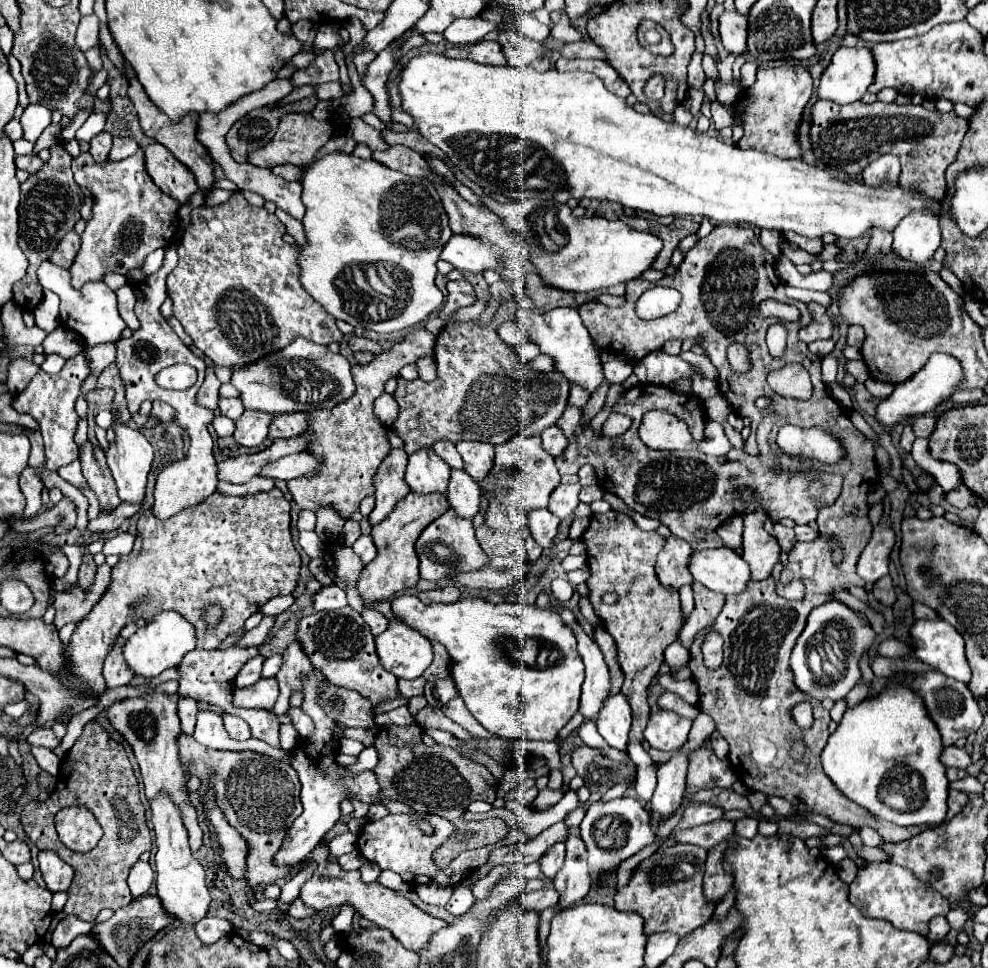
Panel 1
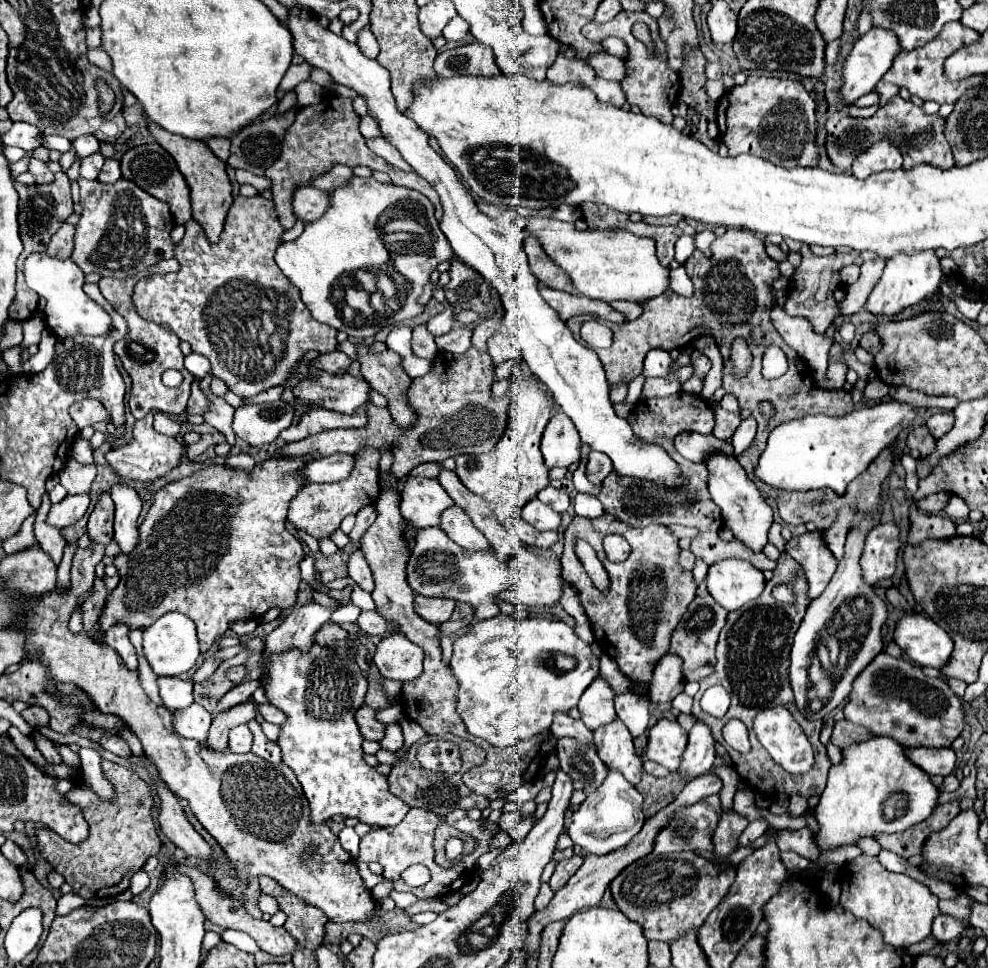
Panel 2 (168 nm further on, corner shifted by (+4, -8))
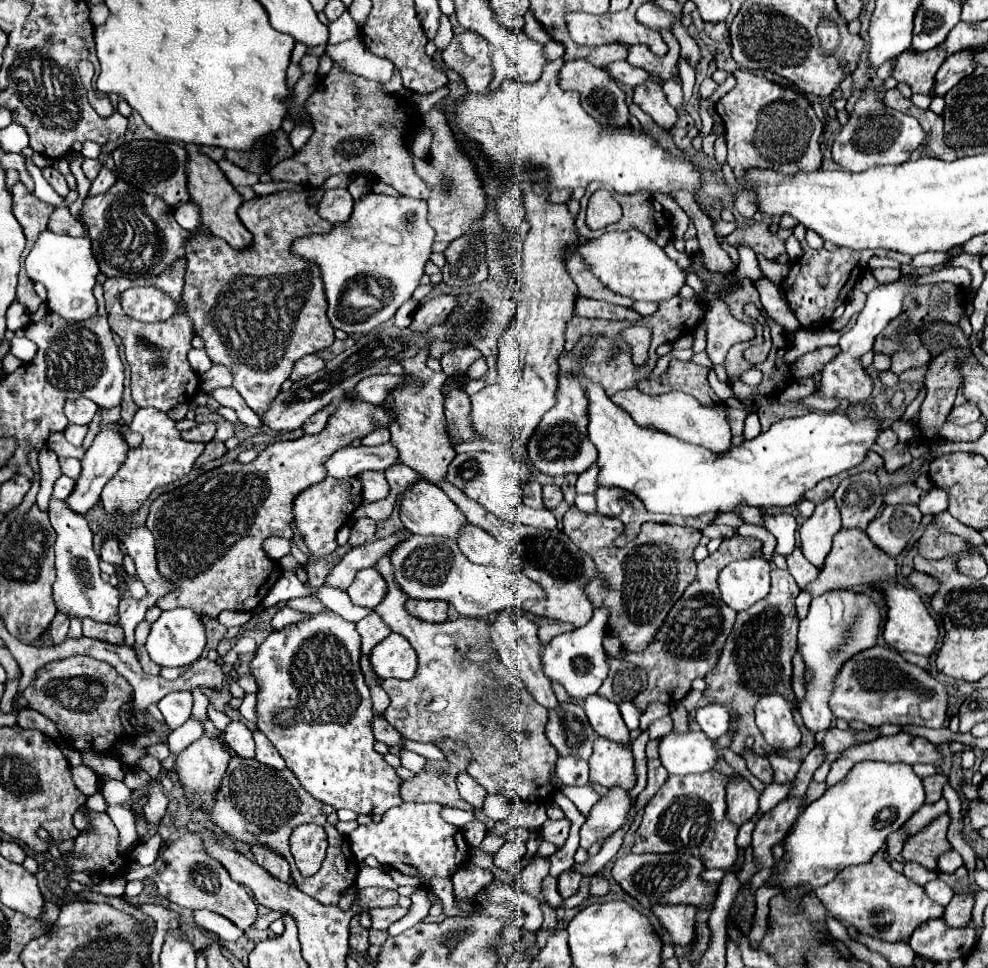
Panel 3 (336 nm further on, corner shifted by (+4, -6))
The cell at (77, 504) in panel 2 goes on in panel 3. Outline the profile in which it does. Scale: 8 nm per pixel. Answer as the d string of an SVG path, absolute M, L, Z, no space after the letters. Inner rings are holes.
M103 428L103 430L97 434L97 438L93 440L91 448L87 450L87 454L85 454L83 460L81 460L81 466L83 466L83 468L81 468L81 476L79 476L79 480L77 480L77 486L75 486L73 494L67 498L67 504L69 504L71 510L75 510L75 512L79 512L79 514L85 514L87 510L91 510L91 508L97 504L105 482L119 470L119 466L123 464L123 460L125 460L125 456L127 456L127 450L129 450L129 446L127 446L127 442L123 440L121 432L117 432L117 430L113 430L113 428Z

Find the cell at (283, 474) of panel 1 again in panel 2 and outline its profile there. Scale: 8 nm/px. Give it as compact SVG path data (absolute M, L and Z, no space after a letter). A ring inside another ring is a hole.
M333 454L327 458L311 460L301 470L297 470L297 476L307 482L339 482L349 476L353 468L353 456L351 454Z

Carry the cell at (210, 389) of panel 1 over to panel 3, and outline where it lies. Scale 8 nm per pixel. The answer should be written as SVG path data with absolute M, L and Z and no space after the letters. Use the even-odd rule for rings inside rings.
M213 364L203 376L201 376L201 384L203 390L213 390L217 386L231 386L233 382L233 374L229 372L229 368L225 368L223 364Z

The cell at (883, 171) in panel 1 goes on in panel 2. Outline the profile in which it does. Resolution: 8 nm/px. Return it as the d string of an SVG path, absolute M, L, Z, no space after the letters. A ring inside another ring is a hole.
M881 142L875 144L873 148L865 150L859 154L859 158L853 162L853 174L855 178L867 178L869 174L875 172L883 172L883 170L897 170L901 168L903 158L899 154L899 150L889 144L889 142Z

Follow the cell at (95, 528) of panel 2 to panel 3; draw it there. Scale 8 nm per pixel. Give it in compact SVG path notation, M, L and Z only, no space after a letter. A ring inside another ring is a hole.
M109 538L109 540L103 542L103 548L101 548L101 560L115 564L115 566L123 572L123 554L121 554L119 542L117 542L115 538Z

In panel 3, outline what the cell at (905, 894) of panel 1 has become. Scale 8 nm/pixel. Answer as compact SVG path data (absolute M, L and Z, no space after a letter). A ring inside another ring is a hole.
M881 854L867 864L845 868L831 884L817 888L815 894L825 904L827 912L845 928L853 926L859 934L887 942L907 940L919 924L931 918L941 918L945 912L945 906L933 902L921 886L895 872Z

